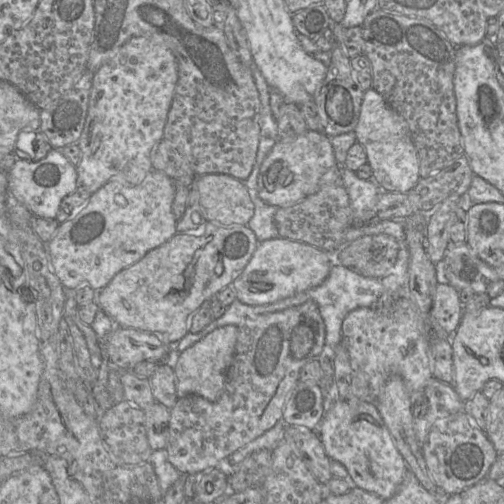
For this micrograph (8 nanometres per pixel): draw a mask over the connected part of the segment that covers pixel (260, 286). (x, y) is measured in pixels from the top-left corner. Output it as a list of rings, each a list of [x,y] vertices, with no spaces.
[[[284,238],[258,243],[244,270],[233,280],[236,299],[259,306],[293,296],[321,285],[330,273],[334,259],[331,254],[311,245]]]

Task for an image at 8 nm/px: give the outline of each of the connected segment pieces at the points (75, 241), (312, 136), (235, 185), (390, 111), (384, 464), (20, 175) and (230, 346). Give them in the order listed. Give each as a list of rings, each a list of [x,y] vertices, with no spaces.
[[[152,169],[144,180],[134,186],[108,181],[92,193],[85,207],[71,220],[59,224],[52,239],[46,244],[52,269],[65,289],[89,285],[101,291],[123,269],[135,264],[149,251],[169,241],[176,233],[176,219],[172,203],[176,184],[163,172]]]
[[[307,130],[292,138],[279,139],[261,164],[256,189],[258,196],[272,206],[293,206],[316,193],[321,178],[336,165],[330,137],[321,132]]]
[[[204,174],[196,176],[193,182],[199,192],[206,221],[224,227],[248,224],[254,214],[254,204],[243,181],[227,174]]]
[[[372,87],[364,91],[359,120],[354,130],[357,141],[364,147],[373,180],[385,192],[408,193],[421,178],[419,157],[408,123]]]
[[[336,399],[324,413],[317,433],[327,456],[346,468],[351,488],[357,486],[383,500],[395,494],[403,480],[407,465],[397,450],[375,402]]]
[[[55,148],[39,161],[17,159],[8,174],[8,191],[38,218],[56,218],[62,199],[77,187],[76,166]]]
[[[222,326],[181,352],[174,368],[178,398],[198,395],[211,402],[216,402],[220,398],[224,390],[226,373],[235,353],[237,336],[237,326]]]

